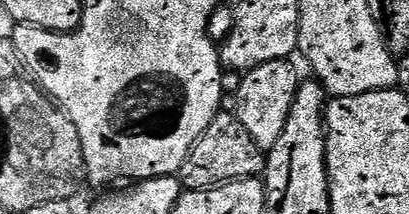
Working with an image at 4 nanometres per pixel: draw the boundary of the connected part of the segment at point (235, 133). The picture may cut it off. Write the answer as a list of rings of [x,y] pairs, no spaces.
[[[220,112],[213,118],[213,122],[209,122],[209,130],[201,134],[189,158],[185,158],[181,183],[184,189],[200,192],[234,180],[253,180],[262,177],[264,171],[264,149],[259,148],[253,138],[249,138],[249,130],[237,122],[235,115]]]

